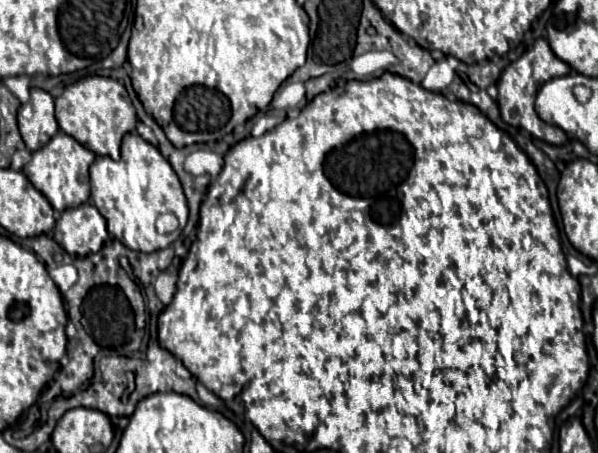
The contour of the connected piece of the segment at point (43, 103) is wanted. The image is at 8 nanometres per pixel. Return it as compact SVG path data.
M31 89L29 103L21 105L17 113L19 133L29 151L37 151L59 131L53 113L53 97L43 89Z

